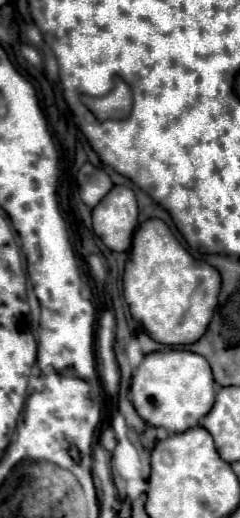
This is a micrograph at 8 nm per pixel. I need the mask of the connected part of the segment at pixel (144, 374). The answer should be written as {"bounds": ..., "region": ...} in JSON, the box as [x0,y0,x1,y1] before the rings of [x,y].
{"bounds":[131,350,215,432],"region":[[[187,350],[151,352],[133,374],[131,402],[137,414],[151,426],[163,426],[167,432],[189,430],[199,424],[215,402],[211,366],[201,354]]]}

